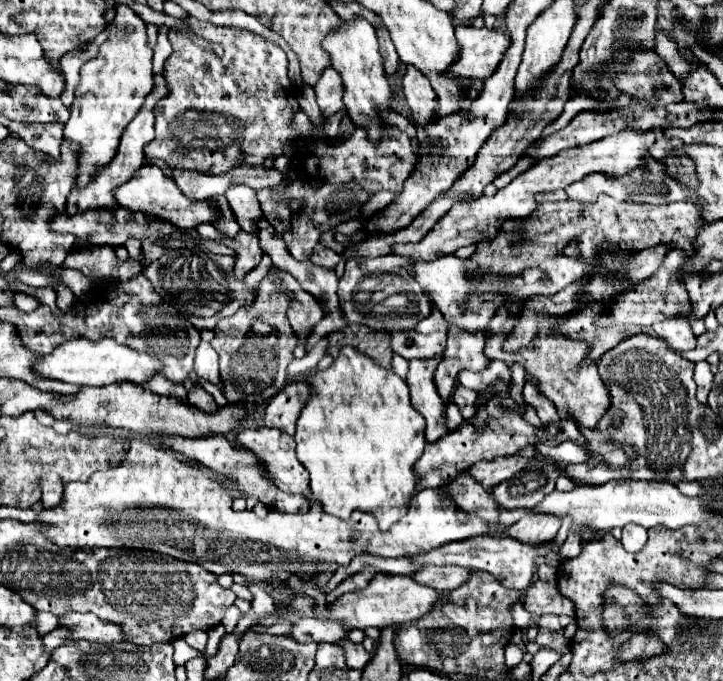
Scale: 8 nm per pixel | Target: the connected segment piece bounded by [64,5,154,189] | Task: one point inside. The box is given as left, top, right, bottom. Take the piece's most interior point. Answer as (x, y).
(113, 87)

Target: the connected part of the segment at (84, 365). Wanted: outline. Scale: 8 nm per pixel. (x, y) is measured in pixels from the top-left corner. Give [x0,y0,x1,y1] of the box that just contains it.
[32,337,162,387]

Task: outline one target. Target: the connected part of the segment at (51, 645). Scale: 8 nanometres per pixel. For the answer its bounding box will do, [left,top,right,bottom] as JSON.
[43,628,70,654]

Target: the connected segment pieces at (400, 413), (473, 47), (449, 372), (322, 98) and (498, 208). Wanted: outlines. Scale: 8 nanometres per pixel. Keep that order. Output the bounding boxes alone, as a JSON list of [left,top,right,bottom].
[[296,347,426,531],[444,27,510,79],[434,333,488,401],[314,67,344,117],[394,127,654,261]]

